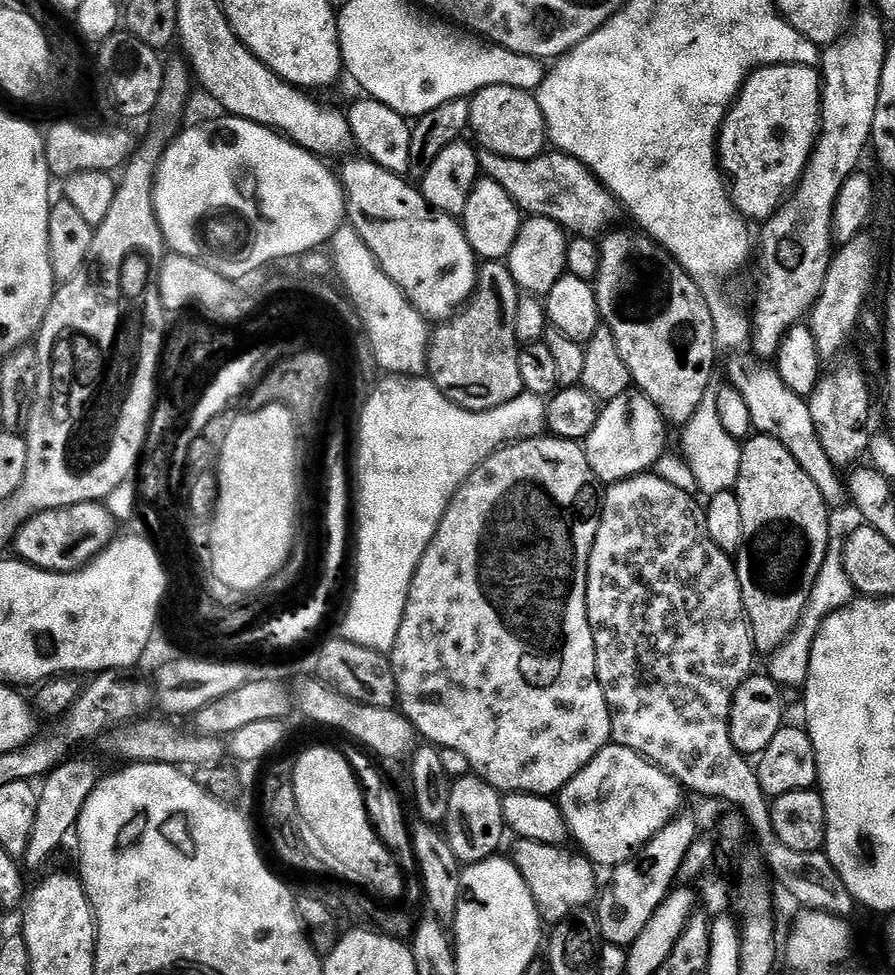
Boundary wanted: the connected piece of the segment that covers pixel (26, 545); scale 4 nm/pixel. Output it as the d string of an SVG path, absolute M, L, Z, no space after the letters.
M88 502L71 507L35 514L15 534L14 550L27 564L48 572L75 572L115 539L118 522L100 502Z

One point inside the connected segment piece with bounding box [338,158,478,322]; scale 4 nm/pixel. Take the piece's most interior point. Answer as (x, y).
(426, 253)

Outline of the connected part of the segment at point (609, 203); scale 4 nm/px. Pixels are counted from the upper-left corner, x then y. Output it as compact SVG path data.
M548 150L531 160L515 160L481 151L478 159L481 173L487 179L498 182L498 186L510 194L521 213L550 218L569 233L599 237L615 218L616 208L618 212L616 197L601 184L600 179L586 165L564 152Z

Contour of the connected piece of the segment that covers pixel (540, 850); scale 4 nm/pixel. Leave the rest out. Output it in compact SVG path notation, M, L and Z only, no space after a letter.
M517 839L516 849L510 853L510 859L516 869L522 874L526 886L536 903L539 919L549 920L549 925L555 926L567 921L575 908L583 904L591 905L598 892L596 872L591 860L579 851L571 852L568 846L558 844L543 844Z

